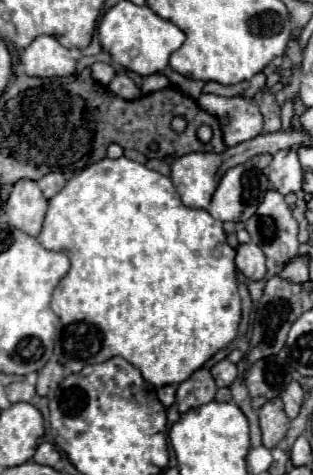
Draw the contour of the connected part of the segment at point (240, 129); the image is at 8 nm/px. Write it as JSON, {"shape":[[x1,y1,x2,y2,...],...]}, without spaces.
{"shape":[[200,95,198,105,216,119,228,119,228,125,224,129,226,147,238,145,264,133,264,115,260,113,260,107,254,97]]}

